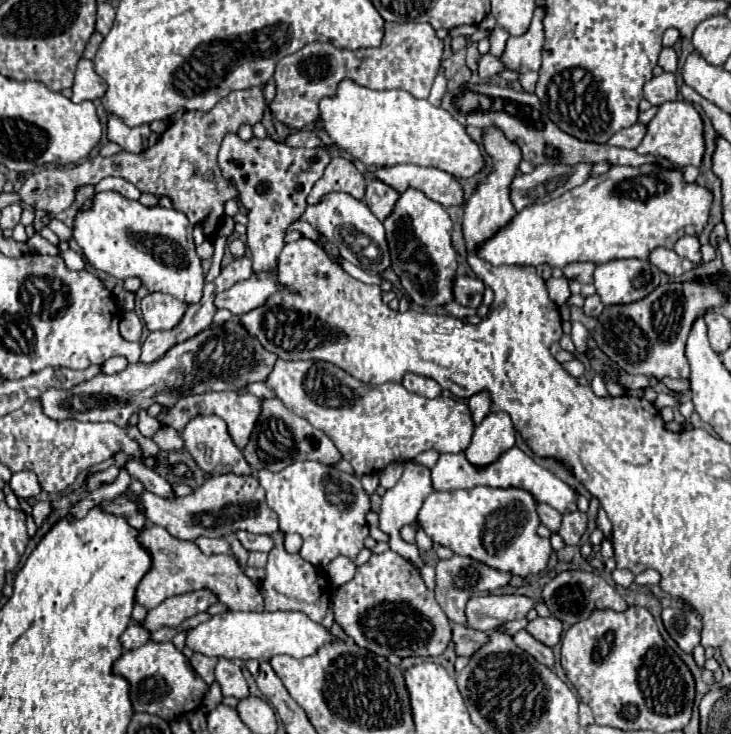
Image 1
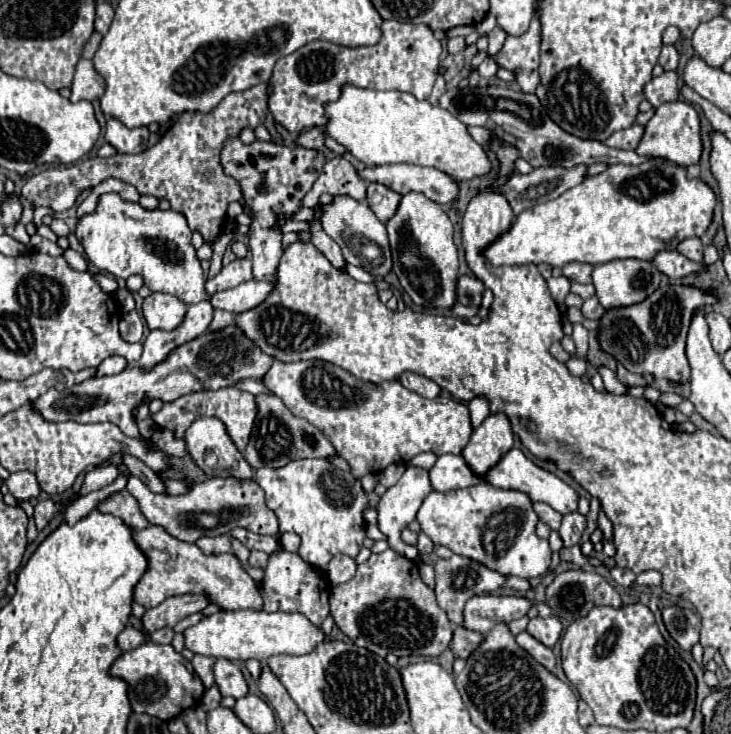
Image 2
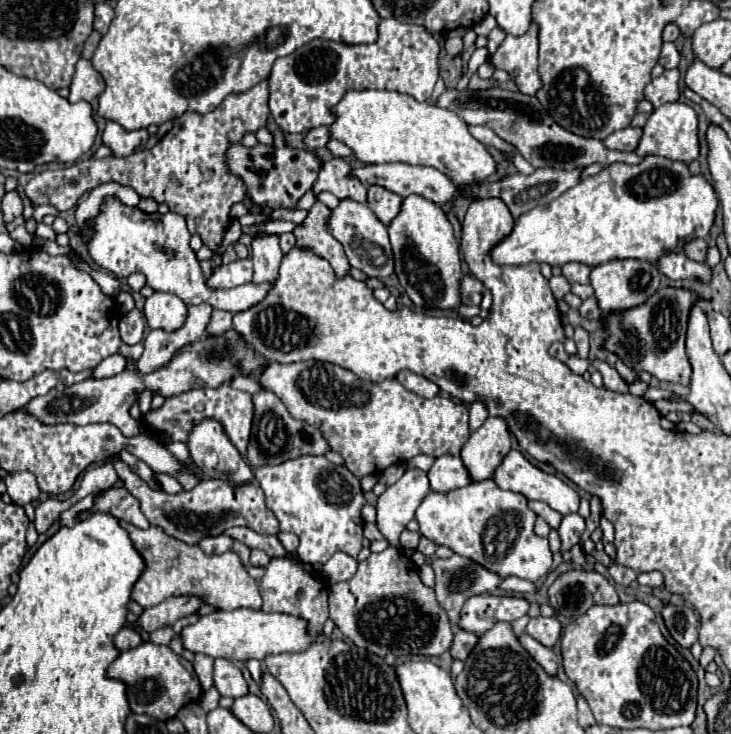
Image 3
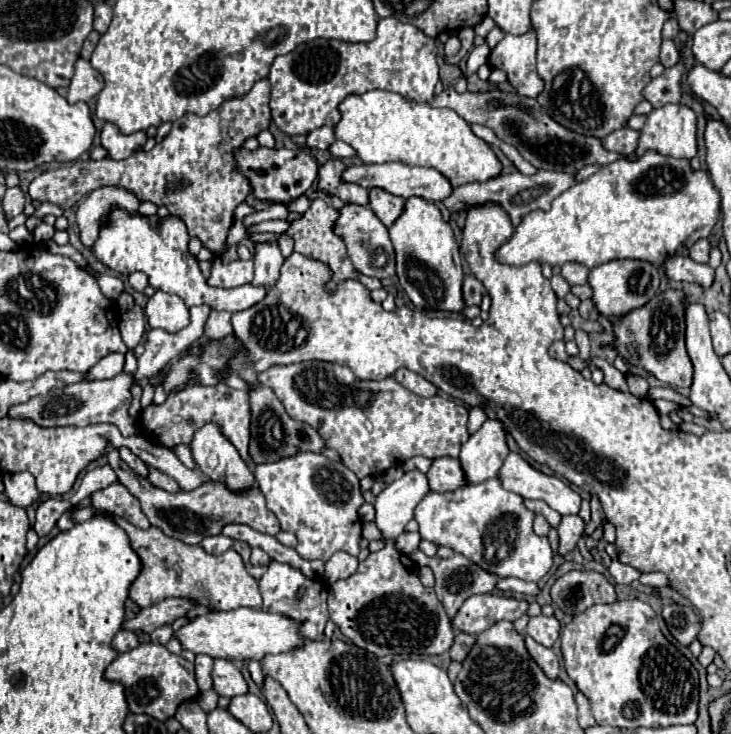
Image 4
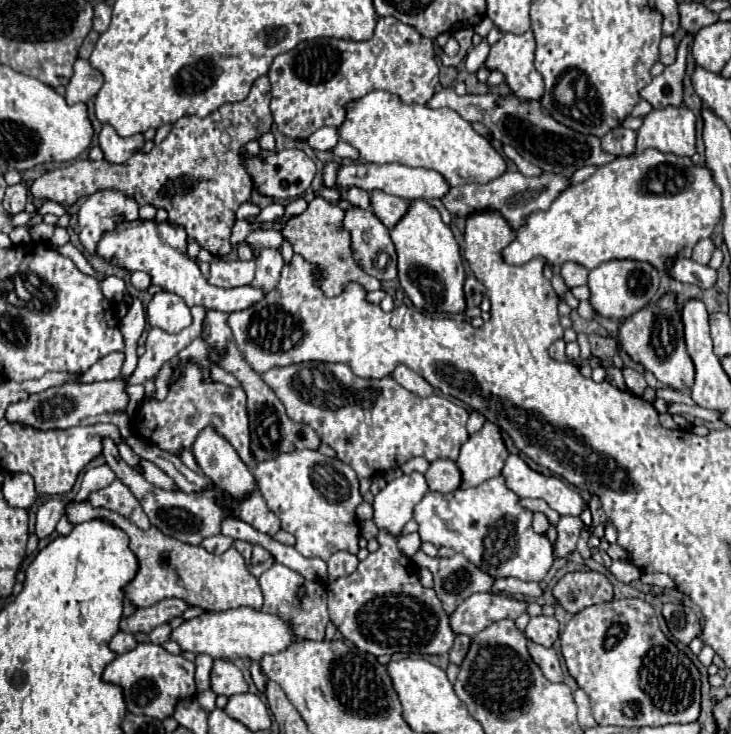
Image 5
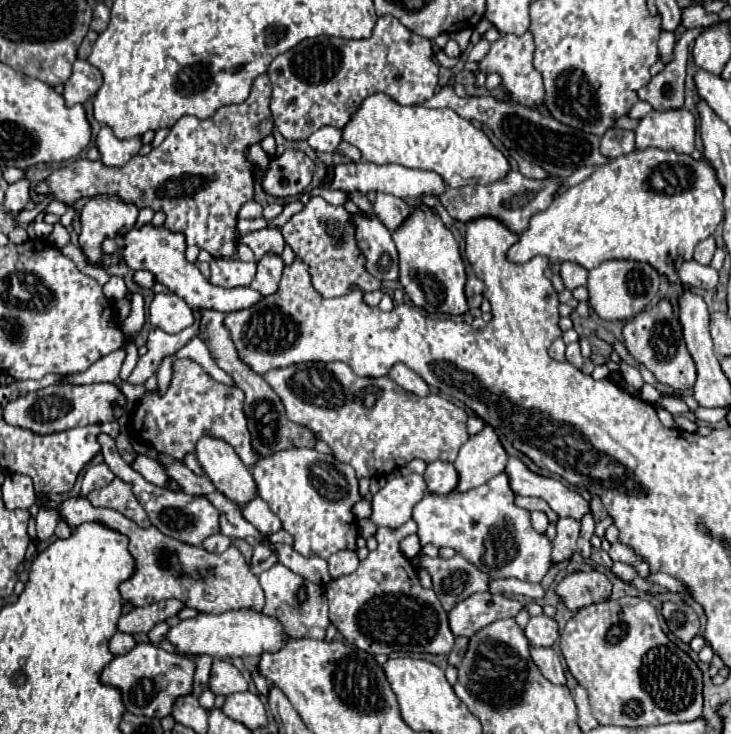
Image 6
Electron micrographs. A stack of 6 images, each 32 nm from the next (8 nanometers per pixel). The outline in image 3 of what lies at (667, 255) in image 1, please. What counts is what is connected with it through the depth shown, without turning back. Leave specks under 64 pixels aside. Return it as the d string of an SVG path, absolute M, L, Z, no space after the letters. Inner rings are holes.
M666 252L664 256L660 256L656 266L670 280L686 280L686 278L710 280L710 268L706 264L688 260L682 252Z

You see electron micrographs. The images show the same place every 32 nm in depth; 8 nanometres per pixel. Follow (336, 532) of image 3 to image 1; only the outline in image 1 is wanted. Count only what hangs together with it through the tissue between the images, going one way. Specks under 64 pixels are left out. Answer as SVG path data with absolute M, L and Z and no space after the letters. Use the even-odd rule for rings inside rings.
M296 462L282 472L260 470L256 474L266 490L268 506L278 514L282 532L298 532L304 538L300 556L316 568L326 568L336 556L354 560L368 538L366 514L370 512L370 496L364 492L360 478L340 472L320 462Z

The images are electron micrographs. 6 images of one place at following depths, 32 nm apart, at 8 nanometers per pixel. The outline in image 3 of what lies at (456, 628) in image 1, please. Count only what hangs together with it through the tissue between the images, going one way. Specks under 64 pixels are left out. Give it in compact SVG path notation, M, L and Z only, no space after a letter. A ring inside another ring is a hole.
M456 630L454 632L454 642L452 642L452 652L454 652L454 658L466 658L468 654L460 654L460 652L470 652L472 648L474 648L474 644L476 644L476 634L472 634L472 632L464 632L464 630Z

